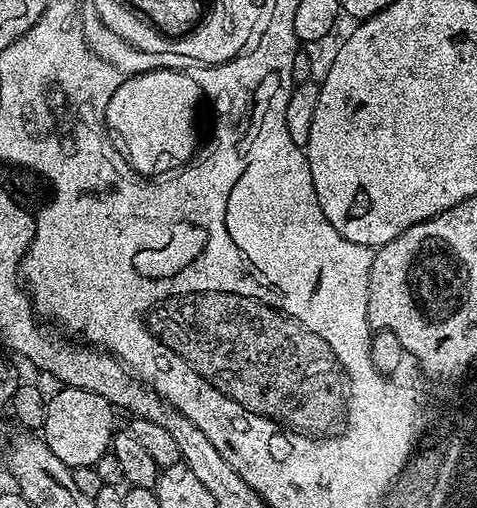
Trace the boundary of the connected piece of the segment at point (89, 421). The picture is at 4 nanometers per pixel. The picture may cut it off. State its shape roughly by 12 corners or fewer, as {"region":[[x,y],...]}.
{"region":[[83,387],[46,404],[41,438],[70,468],[111,450],[115,408]]}

